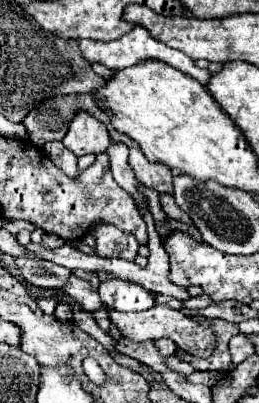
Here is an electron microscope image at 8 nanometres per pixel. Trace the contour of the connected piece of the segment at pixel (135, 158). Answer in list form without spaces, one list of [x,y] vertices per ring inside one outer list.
[[[135,144],[129,152],[129,166],[133,168],[135,172],[135,178],[147,186],[147,188],[153,188],[157,192],[169,192],[173,190],[173,172],[163,166],[163,164],[153,164],[149,162],[143,152],[139,150],[139,146]]]

